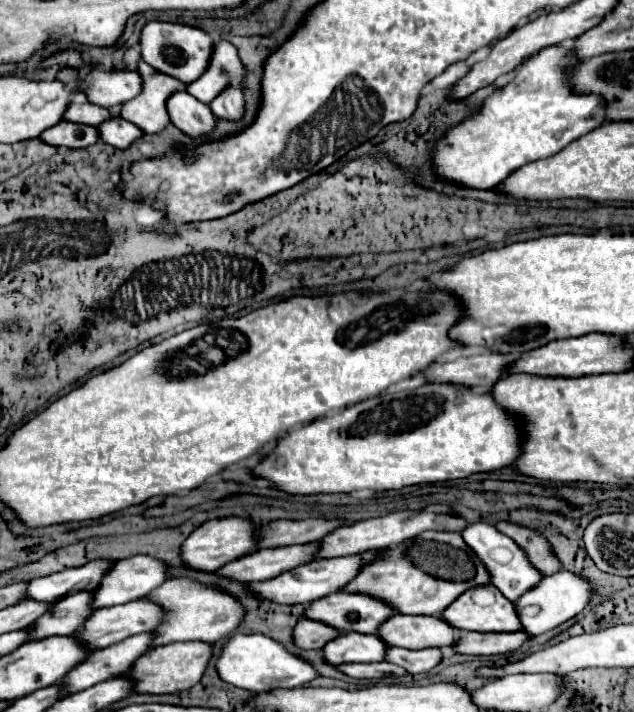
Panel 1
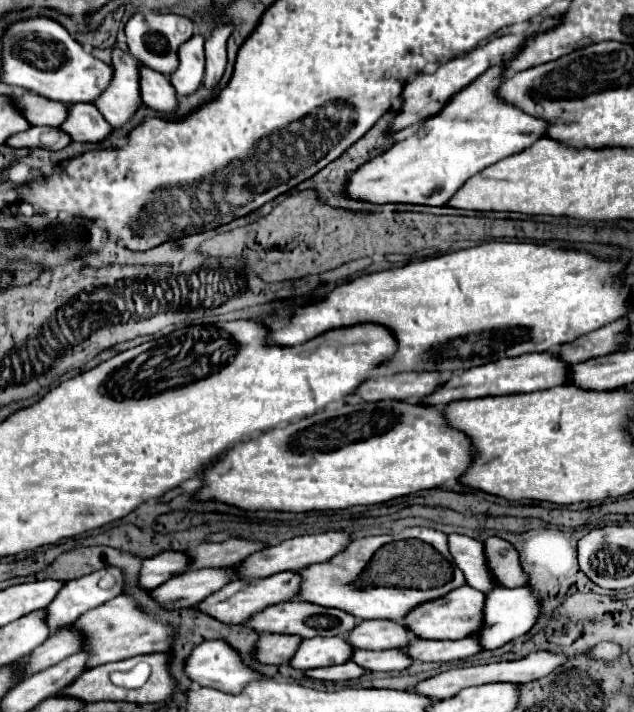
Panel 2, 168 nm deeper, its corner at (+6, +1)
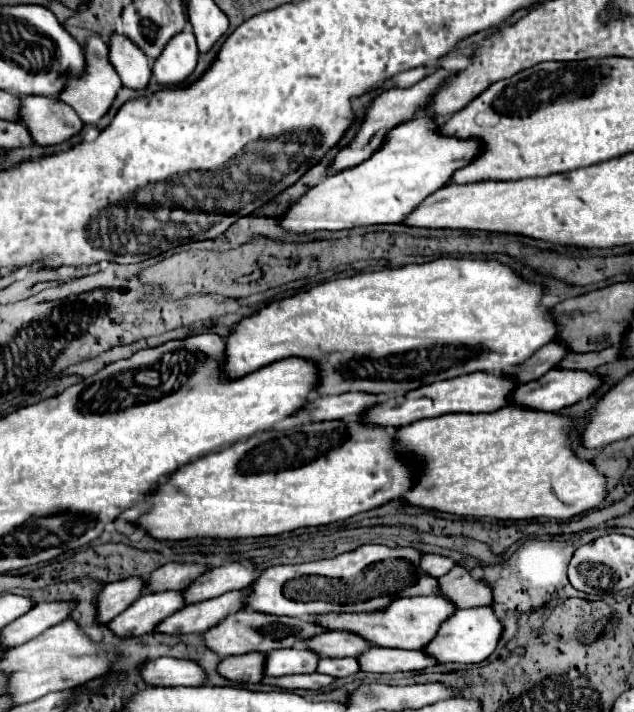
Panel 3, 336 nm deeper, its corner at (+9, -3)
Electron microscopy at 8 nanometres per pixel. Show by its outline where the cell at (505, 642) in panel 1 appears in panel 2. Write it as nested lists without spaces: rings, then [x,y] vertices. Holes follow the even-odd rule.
[[[412,637],[410,643],[404,647],[406,655],[414,661],[456,661],[456,659],[466,659],[470,655],[476,655],[478,641],[474,637],[458,639],[458,641],[426,641],[426,639],[416,639]]]

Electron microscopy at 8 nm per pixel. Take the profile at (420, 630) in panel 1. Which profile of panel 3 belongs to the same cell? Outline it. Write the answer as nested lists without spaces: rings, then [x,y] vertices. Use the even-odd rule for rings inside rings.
[[[325,631],[307,641],[307,647],[319,653],[321,657],[359,657],[371,649],[369,641],[363,641],[357,633],[347,631]]]

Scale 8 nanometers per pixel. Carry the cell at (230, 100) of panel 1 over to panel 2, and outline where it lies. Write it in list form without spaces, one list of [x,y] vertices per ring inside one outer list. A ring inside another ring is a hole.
[[[222,23],[216,25],[210,35],[206,35],[206,75],[204,75],[204,85],[208,89],[216,87],[216,83],[220,81],[224,67],[226,67],[226,41],[230,37],[230,33],[234,31],[232,23]]]

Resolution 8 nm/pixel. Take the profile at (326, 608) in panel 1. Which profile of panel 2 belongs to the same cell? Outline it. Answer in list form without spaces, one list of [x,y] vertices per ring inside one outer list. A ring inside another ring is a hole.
[[[284,601],[284,603],[270,605],[260,613],[254,613],[242,625],[256,631],[256,633],[282,633],[282,635],[298,635],[302,639],[310,639],[310,637],[318,637],[318,635],[346,637],[350,633],[350,629],[354,629],[356,619],[350,617],[348,613],[342,613],[340,609],[304,605],[304,601]]]

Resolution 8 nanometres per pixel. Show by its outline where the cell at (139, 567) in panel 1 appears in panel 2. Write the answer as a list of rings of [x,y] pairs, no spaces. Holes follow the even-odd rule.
[[[104,569],[98,573],[90,573],[86,577],[68,581],[54,601],[46,607],[46,625],[54,631],[64,625],[76,621],[88,609],[94,609],[116,595],[122,593],[122,573],[118,569]],[[110,579],[110,587],[102,587],[100,581]]]

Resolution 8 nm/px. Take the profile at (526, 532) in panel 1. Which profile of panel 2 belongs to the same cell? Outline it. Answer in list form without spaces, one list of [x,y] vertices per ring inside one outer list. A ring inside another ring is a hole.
[[[488,537],[484,543],[484,557],[490,569],[490,575],[498,587],[514,589],[526,585],[526,573],[518,565],[518,551],[500,537]]]

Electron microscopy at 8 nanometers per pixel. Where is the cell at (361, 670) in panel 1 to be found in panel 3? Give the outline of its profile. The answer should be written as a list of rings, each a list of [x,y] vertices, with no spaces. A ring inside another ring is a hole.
[[[323,673],[311,675],[287,675],[287,677],[265,677],[263,683],[273,683],[283,689],[321,689],[335,681],[335,677],[327,677]]]

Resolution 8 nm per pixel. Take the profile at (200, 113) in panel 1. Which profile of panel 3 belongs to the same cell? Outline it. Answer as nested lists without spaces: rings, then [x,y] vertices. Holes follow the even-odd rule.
[[[111,35],[109,61],[113,63],[115,71],[119,73],[123,87],[135,89],[135,91],[147,89],[151,75],[153,75],[149,59],[127,37]]]

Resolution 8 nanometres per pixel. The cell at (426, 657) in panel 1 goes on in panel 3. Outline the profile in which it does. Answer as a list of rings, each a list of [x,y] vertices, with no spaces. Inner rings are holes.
[[[321,657],[317,673],[327,673],[333,677],[347,677],[347,675],[355,675],[359,673],[359,661],[353,657],[345,657],[345,659],[335,659],[335,657]]]

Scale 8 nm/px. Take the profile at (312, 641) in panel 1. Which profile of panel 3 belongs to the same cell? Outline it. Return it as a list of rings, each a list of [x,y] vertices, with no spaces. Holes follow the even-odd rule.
[[[243,653],[239,657],[225,657],[219,663],[219,673],[239,683],[259,683],[265,677],[265,653]]]

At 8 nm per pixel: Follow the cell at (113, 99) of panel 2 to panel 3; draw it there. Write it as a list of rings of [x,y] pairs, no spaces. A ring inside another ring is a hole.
[[[97,35],[87,39],[85,59],[87,59],[87,73],[85,73],[85,77],[69,81],[67,87],[63,89],[63,93],[59,95],[59,99],[65,101],[67,105],[71,105],[85,123],[99,123],[99,119],[109,111],[111,103],[115,101],[115,97],[117,97],[117,93],[119,93],[119,89],[123,85],[121,85],[121,79],[117,75],[117,71],[113,69],[111,61],[109,61],[109,47]]]

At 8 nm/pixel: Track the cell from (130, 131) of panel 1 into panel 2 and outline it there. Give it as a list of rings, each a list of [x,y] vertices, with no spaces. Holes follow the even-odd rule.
[[[92,103],[68,105],[68,117],[60,129],[68,133],[72,141],[82,143],[102,141],[112,131],[112,127],[106,125],[106,119],[98,113],[98,109],[94,109]]]

